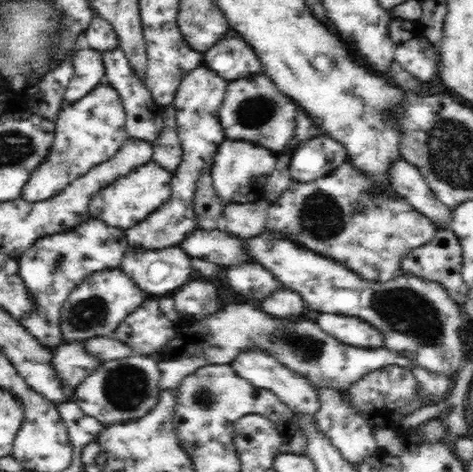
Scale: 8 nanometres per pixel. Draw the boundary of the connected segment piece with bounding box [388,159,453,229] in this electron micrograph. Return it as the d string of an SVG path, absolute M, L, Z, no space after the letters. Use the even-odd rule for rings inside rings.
M400 159L388 171L392 187L407 200L408 204L431 218L437 227L446 229L452 224L453 211L435 197L418 168Z

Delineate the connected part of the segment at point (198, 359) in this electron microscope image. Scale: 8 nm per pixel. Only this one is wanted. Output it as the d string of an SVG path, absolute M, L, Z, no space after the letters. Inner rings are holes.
M203 355L187 356L178 358L178 360L160 360L157 362L160 372L162 372L162 380L160 380L160 389L173 390L198 368L206 366L209 361L204 359Z

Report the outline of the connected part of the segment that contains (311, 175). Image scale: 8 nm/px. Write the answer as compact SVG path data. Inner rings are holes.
M322 133L295 145L291 160L289 171L292 180L310 182L329 175L347 158L344 146Z

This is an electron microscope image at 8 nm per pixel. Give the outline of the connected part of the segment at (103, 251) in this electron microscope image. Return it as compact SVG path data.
M90 218L66 232L40 237L17 258L21 282L35 304L31 311L17 318L18 322L43 345L50 348L61 345L60 311L68 295L87 276L106 269L118 269L126 248L126 232L98 218Z

